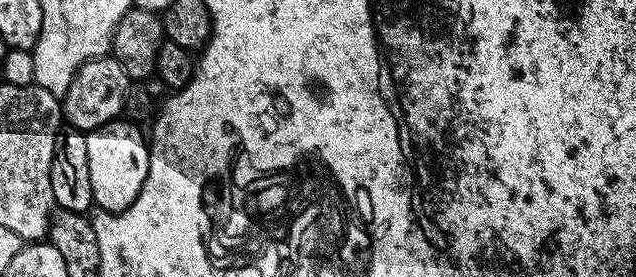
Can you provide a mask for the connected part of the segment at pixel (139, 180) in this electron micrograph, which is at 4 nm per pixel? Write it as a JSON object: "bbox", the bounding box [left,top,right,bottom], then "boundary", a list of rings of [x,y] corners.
{"bbox":[87,119,149,213],"boundary":[[[116,119],[99,129],[87,133],[89,147],[89,183],[93,183],[95,205],[104,213],[125,211],[137,199],[145,179],[149,175],[148,138],[138,124],[126,119]]]}

